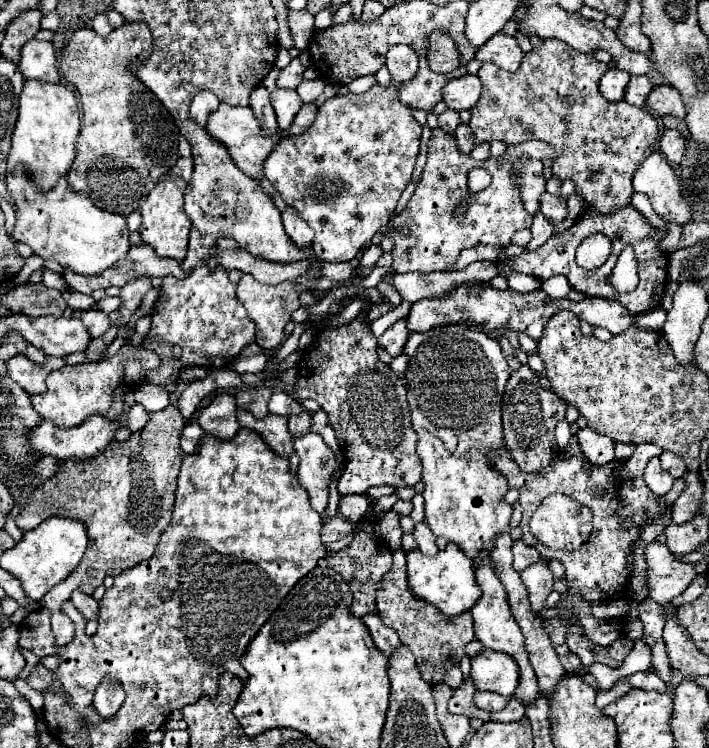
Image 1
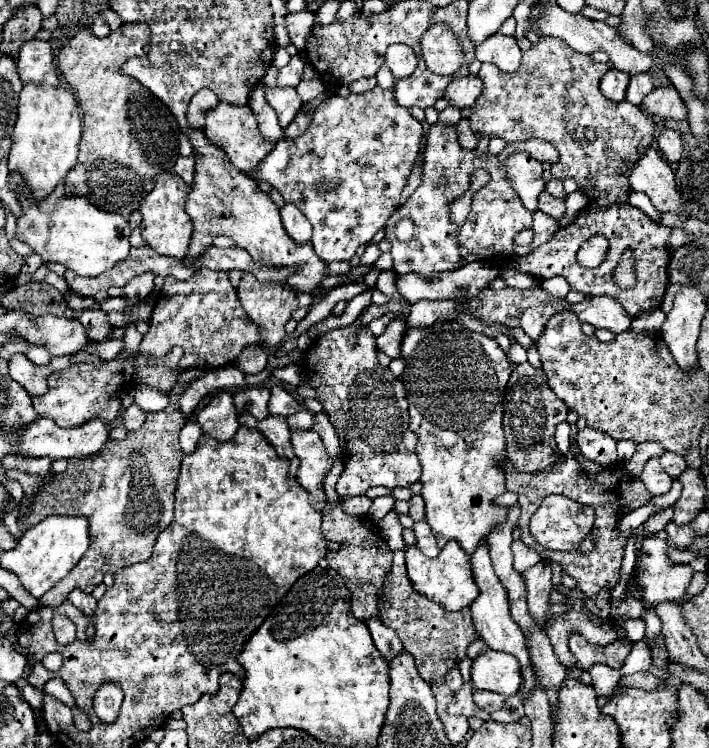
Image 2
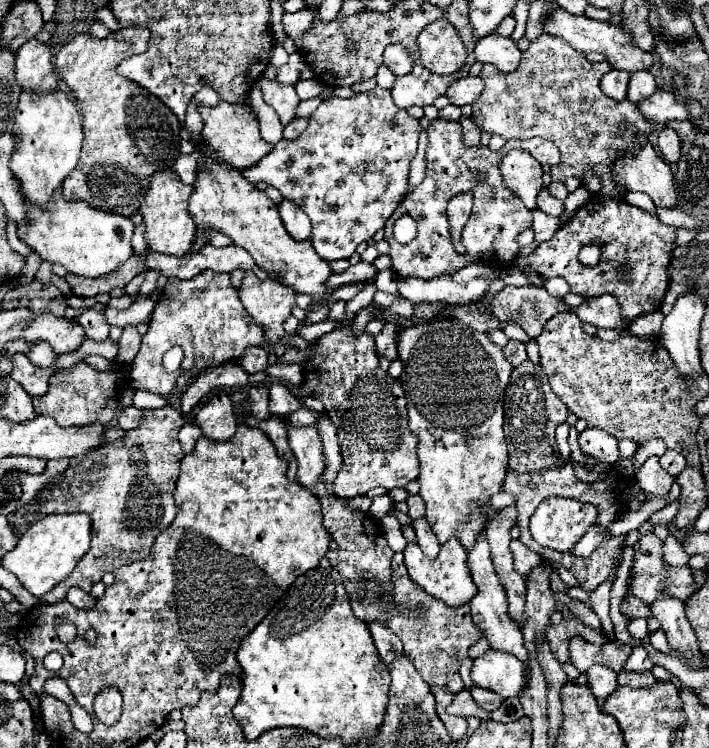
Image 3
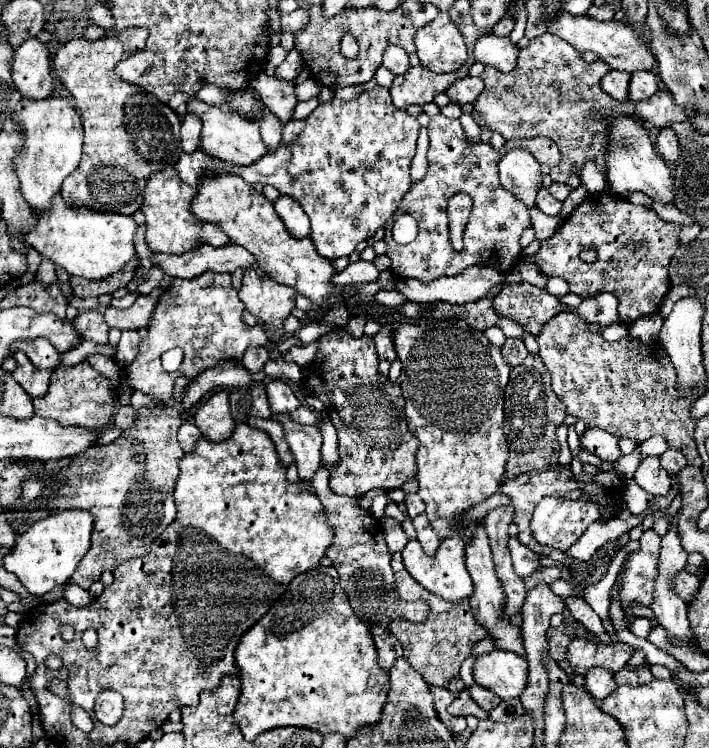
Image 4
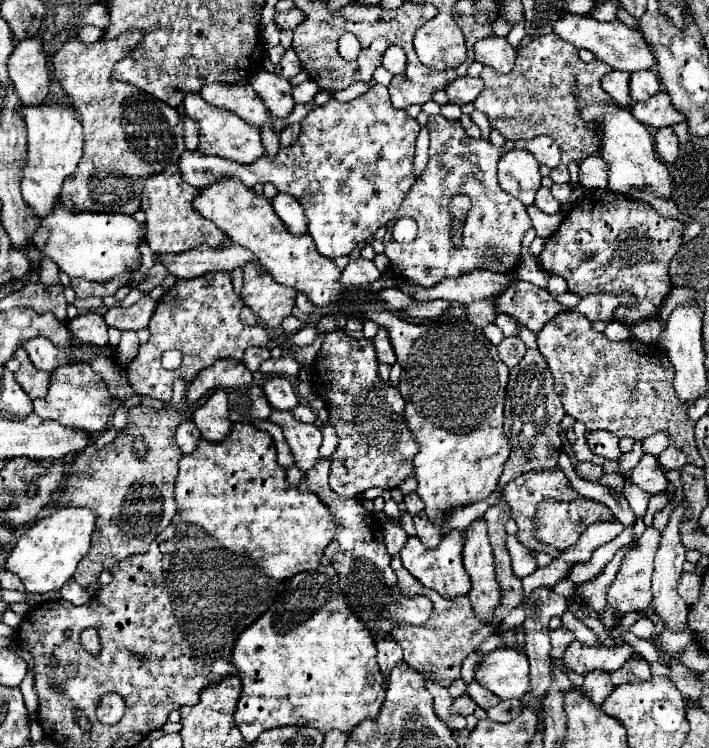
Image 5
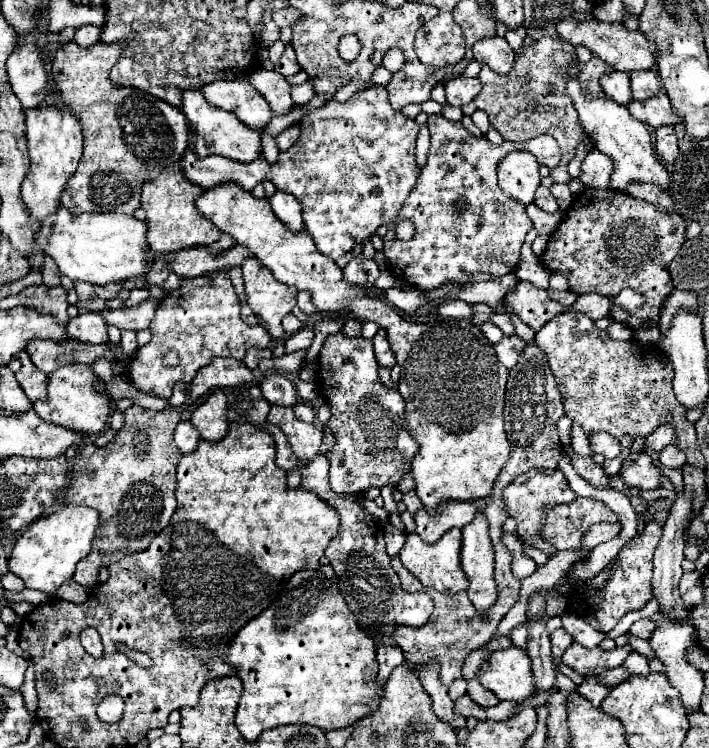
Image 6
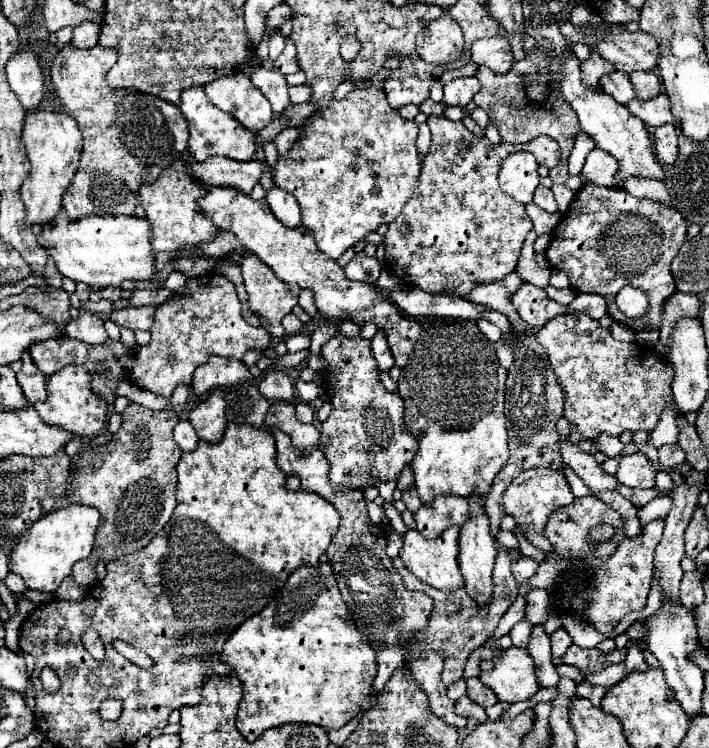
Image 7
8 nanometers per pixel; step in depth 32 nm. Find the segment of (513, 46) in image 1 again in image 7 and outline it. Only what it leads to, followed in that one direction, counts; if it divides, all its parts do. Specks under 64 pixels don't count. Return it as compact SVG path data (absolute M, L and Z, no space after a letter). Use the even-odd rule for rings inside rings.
M504 36L482 38L472 44L472 62L478 66L488 66L492 72L504 74L512 66L512 48Z

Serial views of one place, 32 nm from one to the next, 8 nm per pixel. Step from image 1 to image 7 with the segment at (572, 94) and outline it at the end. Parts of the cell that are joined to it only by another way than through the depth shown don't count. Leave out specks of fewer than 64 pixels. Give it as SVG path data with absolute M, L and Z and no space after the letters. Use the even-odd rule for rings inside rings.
M544 44L544 48L534 48L526 54L524 60L514 62L510 72L506 74L494 74L490 68L480 66L476 78L480 80L482 88L474 96L474 102L488 112L490 120L498 122L504 142L518 144L520 140L536 138L536 134L552 136L560 144L562 156L558 166L550 170L550 178L554 184L560 184L568 178L568 156L580 126L576 120L576 112L572 112L572 108L568 108L568 104L564 104L564 100L556 96L556 88L552 88L552 76L548 76L548 52L548 44ZM592 52L590 58L582 62L582 80L584 84L592 84L592 88L599 88L600 78L614 70L616 68L608 60L604 60L598 52Z

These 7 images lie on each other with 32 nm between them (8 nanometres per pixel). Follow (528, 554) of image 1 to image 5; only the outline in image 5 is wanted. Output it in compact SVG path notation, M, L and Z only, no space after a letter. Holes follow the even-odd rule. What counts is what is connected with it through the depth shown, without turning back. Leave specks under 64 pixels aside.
M506 536L506 546L508 546L508 552L512 556L512 568L514 568L514 574L518 578L524 578L528 574L532 574L538 566L536 566L536 560L534 556L530 554L530 550L526 546L522 546L516 536Z

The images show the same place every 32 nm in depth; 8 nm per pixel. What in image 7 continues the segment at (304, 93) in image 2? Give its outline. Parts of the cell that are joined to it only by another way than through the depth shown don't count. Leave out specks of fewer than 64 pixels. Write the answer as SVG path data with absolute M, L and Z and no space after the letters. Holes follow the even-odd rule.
M290 86L288 90L292 104L300 104L300 102L308 102L310 100L310 88L308 86Z

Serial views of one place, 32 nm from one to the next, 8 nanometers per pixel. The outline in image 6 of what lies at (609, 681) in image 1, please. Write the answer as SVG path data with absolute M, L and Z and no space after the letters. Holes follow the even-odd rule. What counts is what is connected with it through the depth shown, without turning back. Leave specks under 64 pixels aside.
M586 676L586 678L584 678L584 684L580 684L580 686L576 688L576 692L578 692L580 696L588 698L592 704L598 704L598 706L600 706L600 702L604 700L604 696L608 694L608 686L600 684L594 676Z

